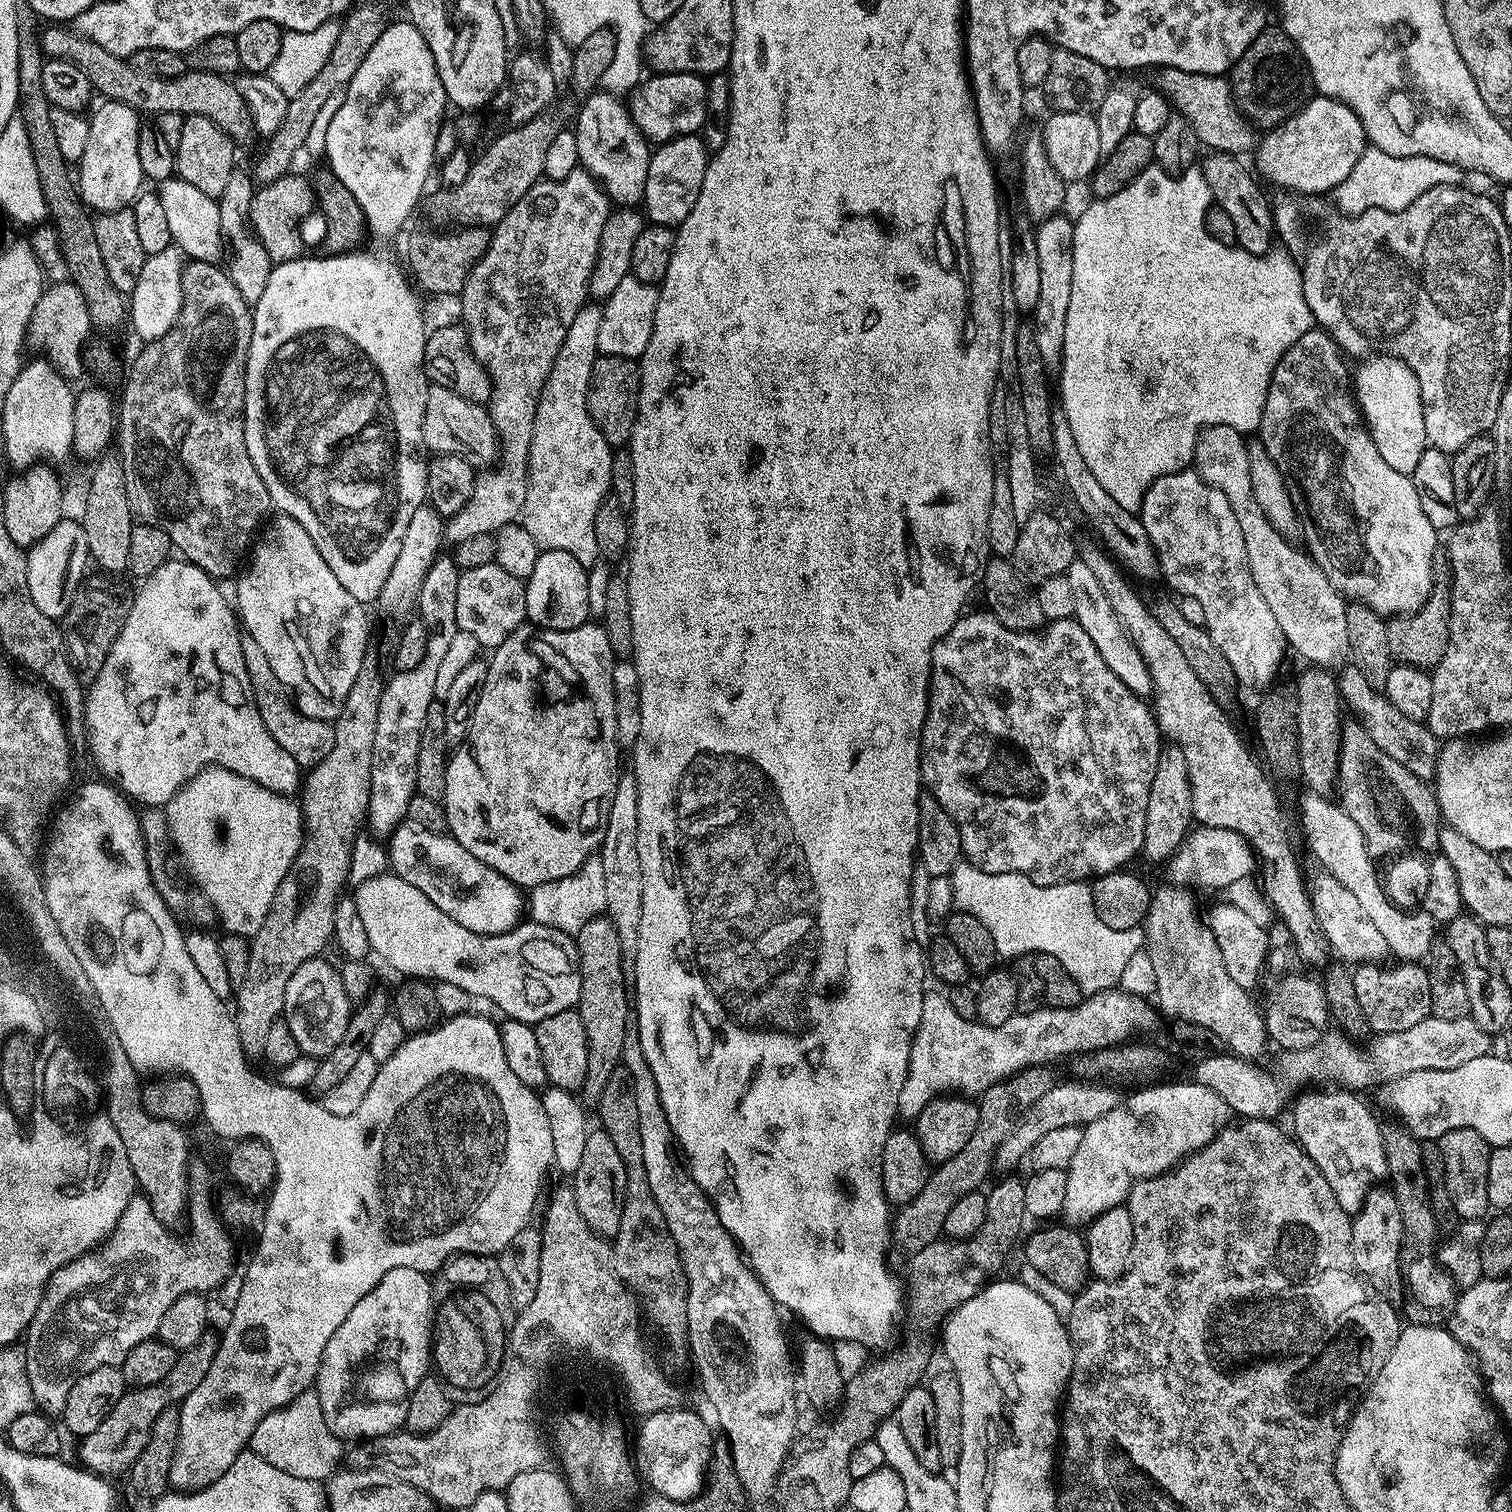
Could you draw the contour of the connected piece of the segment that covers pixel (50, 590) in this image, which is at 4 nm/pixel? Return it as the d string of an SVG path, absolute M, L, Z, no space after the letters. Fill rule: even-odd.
M79 519L60 520L58 526L54 526L54 530L46 534L46 538L42 538L42 542L27 549L26 555L26 582L30 586L30 598L34 598L34 606L38 606L42 614L46 614L51 620L59 621L76 601L76 594L85 583L84 571L90 568L83 523Z

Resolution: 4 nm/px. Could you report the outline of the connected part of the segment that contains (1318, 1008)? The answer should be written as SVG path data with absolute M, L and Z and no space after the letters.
M1281 975L1275 981L1277 982L1276 989L1269 994L1268 1001L1262 1004L1264 1031L1267 1039L1271 1043L1273 1040L1280 1047L1280 1050L1292 1052L1313 1047L1321 1039L1325 1029L1329 1027L1327 1024L1330 1024L1323 983L1319 979L1311 980L1308 976L1296 975Z

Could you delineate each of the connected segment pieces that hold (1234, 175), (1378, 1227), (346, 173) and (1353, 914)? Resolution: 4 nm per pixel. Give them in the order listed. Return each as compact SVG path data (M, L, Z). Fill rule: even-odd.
M1212 154L1209 157L1209 160L1204 164L1205 185L1203 184L1203 187L1214 204L1221 207L1222 210L1226 210L1227 216L1231 217L1231 221L1234 222L1237 245L1243 248L1245 252L1249 252L1251 256L1264 256L1273 251L1272 206L1269 197L1264 197L1264 192L1260 189L1261 181L1251 171L1248 173L1240 165L1241 161L1235 156Z
M1373 1186L1365 1195L1362 1206L1352 1216L1352 1249L1354 1250L1354 1262L1358 1270L1370 1282L1370 1286L1384 1295L1394 1306L1399 1305L1399 1300L1406 1296L1406 1289L1403 1274L1399 1266L1399 1250L1403 1242L1402 1219L1399 1214L1398 1202L1395 1200L1395 1194L1387 1187Z
M401 18L397 24L396 21L389 23L388 28L382 30L382 38L374 42L370 54L362 58L362 66L358 66L344 92L345 101L326 131L324 156L328 160L327 167L356 199L367 231L373 232L380 240L388 240L411 218L428 184L428 175L431 172L433 175L437 163L434 150L436 133L446 120L442 78L438 78L438 66L434 62L434 54L430 54L426 46L426 38L422 38L420 31L407 19Z
M1320 870L1317 873L1317 876L1310 880L1310 899L1314 918L1322 930L1331 955L1348 966L1371 964L1384 958L1380 956L1387 957L1389 951L1386 938L1382 938L1374 922L1366 918L1366 913L1363 912L1360 903L1354 899L1354 894L1350 894L1350 890L1346 890L1346 886L1342 886L1342 882L1338 882L1338 878L1334 878L1329 872Z

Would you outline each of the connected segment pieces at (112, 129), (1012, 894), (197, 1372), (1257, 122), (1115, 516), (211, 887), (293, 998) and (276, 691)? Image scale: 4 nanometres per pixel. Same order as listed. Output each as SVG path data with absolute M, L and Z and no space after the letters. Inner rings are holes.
M105 99L103 103L96 113L91 113L88 122L90 139L86 142L86 151L82 153L82 158L78 162L78 197L85 209L96 214L117 212L129 207L140 195L145 183L142 162L138 162L141 113L117 100Z
M967 862L953 866L950 875L956 908L961 912L974 914L974 918L978 918L978 922L982 922L982 926L990 930L990 938L994 938L994 946L1001 957L1019 958L1027 952L1056 956L1066 966L1070 978L1074 978L1084 996L1115 989L1120 983L1126 962L1145 945L1146 937L1142 926L1114 930L1106 926L1102 918L1098 918L1092 901L1092 890L1087 883L1065 880L1063 884L1036 884L1020 872L983 872Z
M205 1334L194 1347L177 1355L174 1370L170 1370L170 1374L166 1374L162 1382L125 1391L124 1397L112 1407L110 1414L106 1414L102 1426L98 1426L98 1430L94 1430L79 1441L79 1463L97 1476L113 1478L112 1476L120 1476L123 1472L125 1475L138 1458L138 1454L142 1454L142 1446L146 1446L152 1424L158 1418L158 1414L162 1414L162 1410L167 1408L177 1407L190 1393L198 1390L198 1382L206 1378L214 1362L217 1343L215 1335L212 1337L212 1334Z
M1276 26L1271 28L1257 34L1230 71L1232 98L1236 107L1260 130L1271 130L1288 120L1314 95L1308 63L1284 31Z
M1063 410L1053 411L1052 414L1052 452L1054 457L1056 456L1056 464L1060 467L1061 474L1064 475L1064 484L1068 487L1069 494L1076 499L1081 512L1104 539L1102 542L1107 551L1121 561L1124 559L1128 563L1127 571L1134 578L1136 576L1142 580L1157 579L1160 573L1159 556L1150 542L1146 528L1142 526L1139 515L1118 506L1118 502L1114 502L1114 498L1110 498L1108 491L1103 488L1102 482L1094 478L1090 466L1086 466L1086 458L1082 458L1082 453L1078 450L1078 442L1070 431L1070 422L1066 422Z
M213 766L203 768L180 789L179 794L166 805L166 815L168 833L172 835L183 871L185 868L192 875L191 883L212 903L219 926L234 936L256 936L258 930L262 930L262 922L266 922L266 914L274 902L274 894L278 894L278 886L291 872L304 845L304 818L299 803L266 790L266 786L250 778L234 774L229 768ZM215 824L220 824L220 844L215 834L208 832L208 828Z
M324 964L320 968L320 981L316 984L316 989L309 994L308 1000L312 1005L299 1012L296 1007L299 1006L299 996L304 992L303 979L297 978L286 986L286 1002L284 1003L284 1012L290 1026L290 1034L294 1034L294 1042L299 1046L301 1053L306 1057L316 1056L323 1058L338 1046L342 1039L342 1034L346 1032L346 1022L350 1015L350 1001L346 998L346 990L342 990L340 973L335 967Z
M246 634L241 635L240 641L242 654L246 658L246 674L250 674L250 686L266 730L270 730L274 742L278 742L278 746L282 746L282 750L286 750L286 754L290 754L290 758L294 758L294 762L298 762L301 769L311 770L318 762L322 762L322 758L326 758L326 754L330 754L334 747L332 724L300 713L300 709L286 695L274 670L270 670L270 662L266 662L266 654L262 654L258 642L254 642L254 638Z

